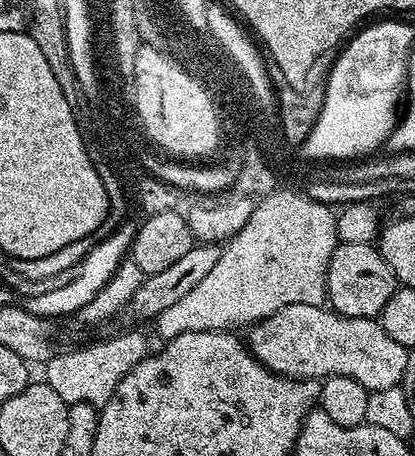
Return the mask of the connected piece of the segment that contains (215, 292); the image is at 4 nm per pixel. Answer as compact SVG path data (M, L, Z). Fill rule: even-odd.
M275 189L256 203L250 221L242 225L238 234L223 244L214 269L190 293L186 293L170 309L162 309L154 326L167 341L191 331L227 331L251 328L266 317L278 313L286 305L321 305L328 294L328 266L338 242L336 235L337 212L331 206L312 200L306 193Z

